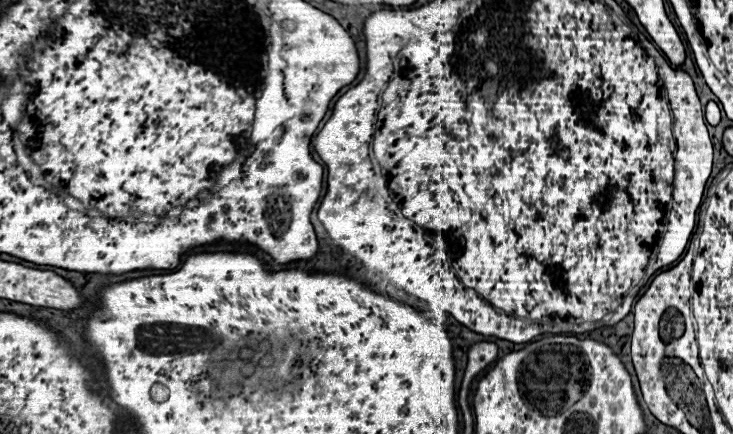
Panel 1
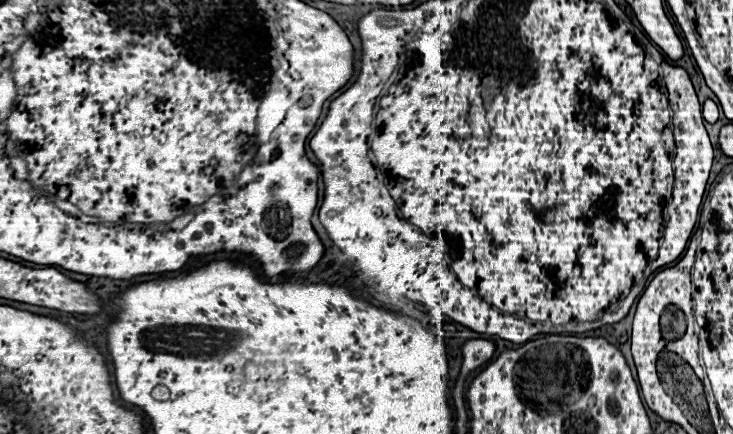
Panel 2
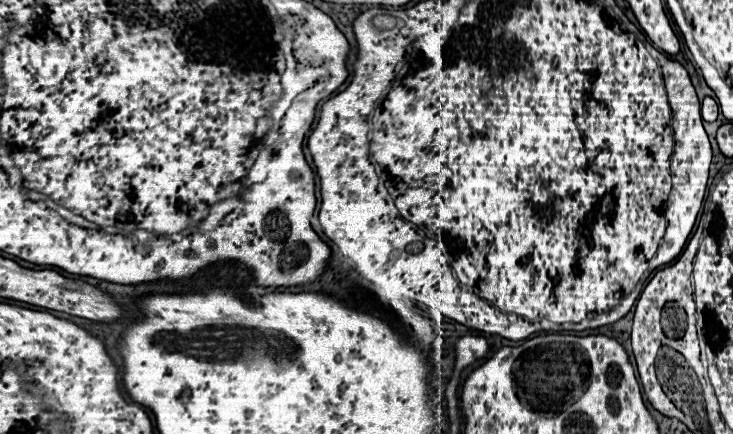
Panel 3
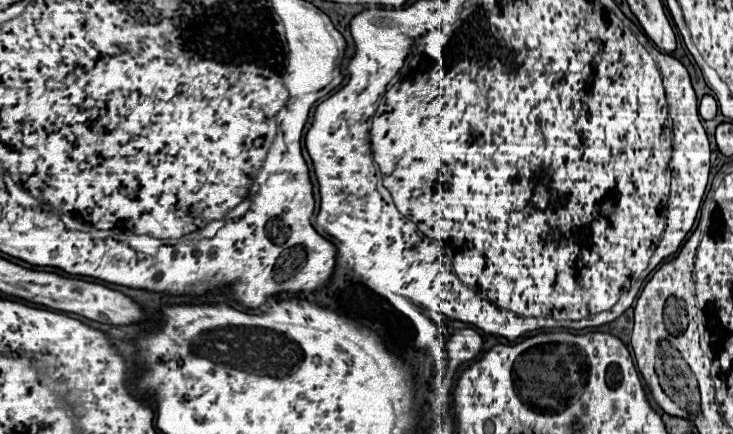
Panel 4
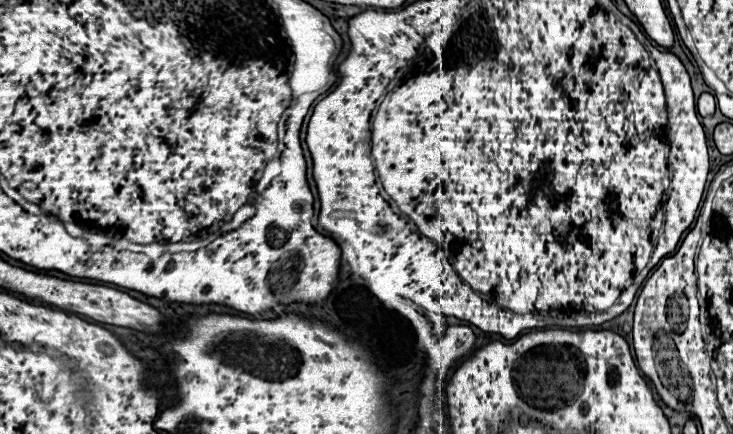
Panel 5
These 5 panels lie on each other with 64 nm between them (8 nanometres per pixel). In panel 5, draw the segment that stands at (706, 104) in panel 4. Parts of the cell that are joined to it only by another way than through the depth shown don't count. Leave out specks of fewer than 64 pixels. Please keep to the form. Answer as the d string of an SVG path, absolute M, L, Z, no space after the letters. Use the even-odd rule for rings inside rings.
M702 94L698 98L698 112L700 116L712 116L716 110L716 100L712 94Z

